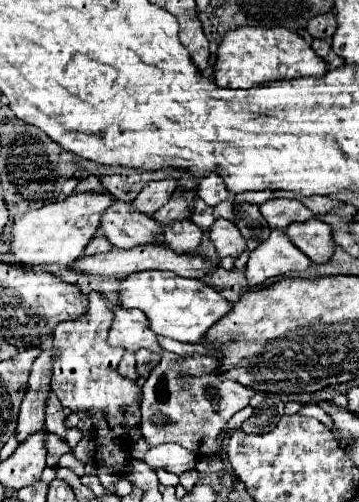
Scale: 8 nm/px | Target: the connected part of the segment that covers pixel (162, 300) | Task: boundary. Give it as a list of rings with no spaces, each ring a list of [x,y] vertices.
[[[161,270],[129,274],[121,284],[119,302],[123,308],[143,310],[149,318],[149,328],[155,334],[191,344],[203,344],[207,330],[231,310],[231,302],[227,302],[213,286],[203,284],[203,280],[183,278]]]

